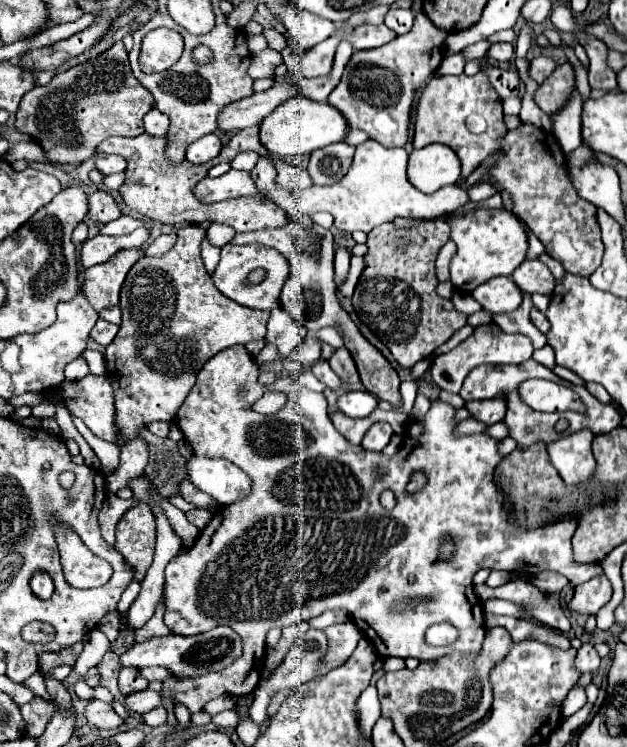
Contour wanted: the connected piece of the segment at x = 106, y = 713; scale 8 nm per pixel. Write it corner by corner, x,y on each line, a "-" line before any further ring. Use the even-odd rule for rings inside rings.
92,700
88,704
86,718
96,728
104,728
104,730
112,730
112,728
118,728
122,724
122,718
114,712
114,708
106,702
100,702
100,700

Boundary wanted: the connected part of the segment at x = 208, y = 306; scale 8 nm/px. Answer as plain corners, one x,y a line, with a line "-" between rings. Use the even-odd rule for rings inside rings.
184,226
178,230
176,246
162,258
140,258
124,280
124,288
120,292
120,310
122,310
122,324
116,334
116,340
106,348
106,374
114,388
114,404
116,404
116,426
120,432
118,446
126,444
128,440
136,438
150,422
166,420
172,422
176,412
188,392
194,386
198,370
216,356
220,350
230,348
234,344
248,344
252,340
264,340
266,336
266,322
270,312
252,310
246,306
236,304
234,300
226,298
224,294
216,292
212,278
206,274
202,256
200,256
200,242
204,240
206,232
198,226

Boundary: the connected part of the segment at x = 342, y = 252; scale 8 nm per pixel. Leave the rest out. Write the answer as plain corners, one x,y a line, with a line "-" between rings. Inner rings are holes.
336,246
336,284
340,286
350,268
350,252
344,246

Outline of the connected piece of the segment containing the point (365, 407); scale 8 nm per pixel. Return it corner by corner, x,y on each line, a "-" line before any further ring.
346,392
338,398
338,408
350,418
366,418
374,412
378,400
370,392

